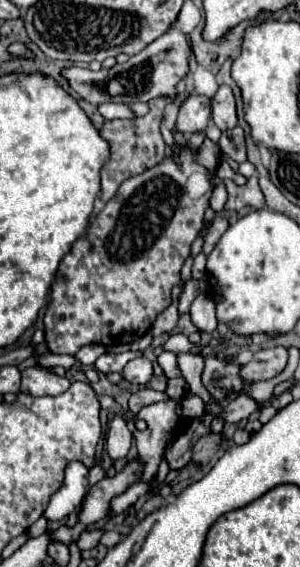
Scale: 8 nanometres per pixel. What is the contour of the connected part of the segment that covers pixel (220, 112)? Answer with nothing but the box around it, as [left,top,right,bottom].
[213,85,237,131]

